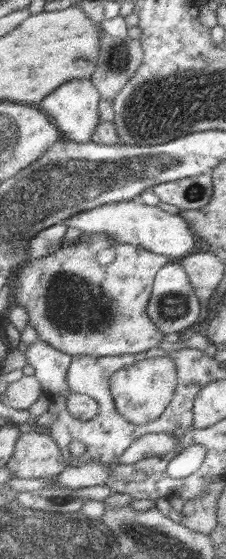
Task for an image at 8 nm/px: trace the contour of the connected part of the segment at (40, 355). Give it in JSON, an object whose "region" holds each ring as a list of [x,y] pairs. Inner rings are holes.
{"region":[[[40,339],[28,347],[27,359],[35,369],[35,376],[48,396],[73,394],[69,387],[69,372],[74,360],[72,355],[54,348]]]}

